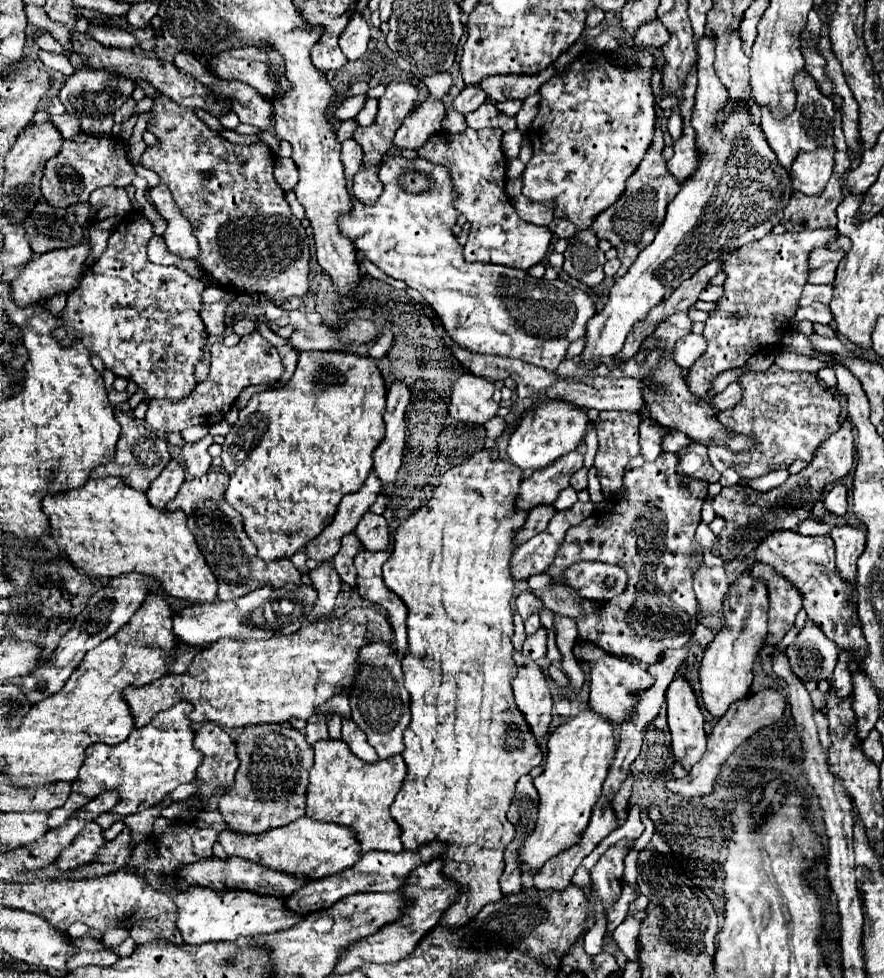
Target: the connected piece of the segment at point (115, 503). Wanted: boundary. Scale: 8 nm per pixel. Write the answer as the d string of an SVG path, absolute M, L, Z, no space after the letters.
M100 478L88 480L82 488L62 492L56 496L46 496L42 510L50 520L52 538L58 544L58 550L84 574L92 578L114 578L130 572L138 572L154 578L166 596L190 600L190 602L214 602L216 600L216 578L210 572L202 552L198 552L194 536L186 528L186 516L182 512L158 512L146 500L146 494L126 488L118 478Z

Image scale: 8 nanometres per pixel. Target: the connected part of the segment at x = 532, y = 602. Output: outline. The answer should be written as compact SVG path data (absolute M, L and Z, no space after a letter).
M522 592L518 598L516 598L516 612L522 616L523 620L526 620L530 614L534 612L540 612L544 608L544 602L536 596L532 596L530 592Z

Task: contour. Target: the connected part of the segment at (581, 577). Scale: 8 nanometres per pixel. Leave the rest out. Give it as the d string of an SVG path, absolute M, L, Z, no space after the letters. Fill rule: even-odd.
M576 562L564 570L562 582L574 590L578 590L584 600L612 600L620 592L626 590L628 574L620 566L602 564L602 562ZM614 576L616 586L606 588L604 578Z

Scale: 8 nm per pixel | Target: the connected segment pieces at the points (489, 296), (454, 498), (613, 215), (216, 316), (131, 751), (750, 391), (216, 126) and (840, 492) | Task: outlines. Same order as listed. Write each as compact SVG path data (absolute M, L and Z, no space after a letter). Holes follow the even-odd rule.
M350 138L350 140L346 140L346 142L342 144L342 164L344 164L344 172L346 172L346 186L351 196L353 208L350 214L342 216L342 220L340 220L340 228L342 228L344 236L348 236L348 238L356 244L356 250L358 250L358 252L362 252L362 254L364 254L364 256L372 262L372 264L376 264L376 266L378 266L384 274L388 274L390 278L402 280L402 282L406 282L406 286L408 286L408 288L418 290L418 292L422 294L422 298L424 298L424 300L426 300L426 302L434 308L434 312L438 314L438 318L440 318L442 326L446 328L448 336L450 336L456 344L462 344L462 348L466 348L466 350L470 350L470 352L478 352L478 354L494 354L494 356L518 358L518 360L522 360L522 362L536 364L536 366L542 366L542 368L546 368L546 370L556 370L556 368L558 368L558 364L566 358L566 350L568 350L568 346L570 346L574 340L578 340L580 336L584 336L584 334L586 334L586 322L588 322L588 320L596 314L596 308L594 308L592 298L590 298L586 292L582 292L580 288L572 288L568 282L562 282L562 280L532 278L532 276L528 276L528 272L514 270L514 268L504 268L504 266L496 266L496 264L466 262L466 260L464 260L464 256L462 256L462 246L458 244L458 240L456 240L456 236L454 236L454 232L452 232L452 226L456 224L456 218L458 218L458 210L454 208L456 194L454 194L454 188L452 188L452 180L450 180L448 172L446 172L442 166L430 164L430 162L426 162L426 160L422 160L422 158L416 158L414 162L410 162L410 160L406 160L406 158L402 158L402 156L388 156L388 158L382 162L382 168L380 168L380 174L378 174L378 176L380 176L380 180L382 180L382 184L384 184L384 192L382 192L382 196L376 200L376 204L374 204L374 206L366 206L366 204L362 204L356 199L351 190L353 186L354 172L358 172L360 162L362 162L362 148L358 148L358 144L354 144L354 140L352 140L352 138ZM404 172L420 172L420 174L428 174L428 176L432 176L432 178L436 180L436 188L432 188L432 190L428 190L428 192L422 192L422 194L410 194L410 192L404 192L404 190L400 188L400 184L398 184L398 178L400 178Z
M482 450L468 462L444 472L440 484L434 488L434 496L396 528L394 548L382 566L382 578L408 608L406 624L410 656L402 660L402 668L406 690L412 696L412 722L404 732L406 750L402 752L408 776L390 806L390 816L400 826L400 840L410 852L366 852L344 872L310 882L286 896L284 904L288 910L308 914L326 910L340 898L358 892L396 892L402 886L406 872L412 872L418 864L428 864L440 852L442 854L438 858L444 862L442 874L446 878L450 876L460 894L454 904L450 904L438 926L460 928L474 920L480 908L502 898L498 880L504 870L504 848L514 838L514 826L508 822L506 812L518 778L528 774L534 766L540 766L544 760L534 736L530 736L530 730L514 704L510 684L516 676L516 664L510 658L514 652L510 642L514 634L510 540L514 538L514 530L526 520L526 512L514 508L520 480L520 468L502 460L490 462L488 454ZM510 730L518 730L518 736L508 736Z
M656 128L654 142L650 146L650 150L646 152L642 164L638 166L636 174L628 180L626 192L620 196L618 202L614 202L606 212L602 212L594 220L592 230L600 238L606 238L618 250L618 260L622 262L622 266L614 278L624 276L628 272L628 268L634 264L634 258L638 258L638 252L642 252L642 248L646 248L654 240L654 232L658 232L658 228L666 216L668 202L674 200L674 196L678 194L680 184L678 184L678 180L674 180L674 176L668 174L666 162L662 158L662 150L664 150L662 130Z
M218 302L218 304L210 304L210 306L202 306L200 310L200 318L208 330L210 336L220 336L224 334L226 326L224 326L224 312L226 310L226 302Z
M178 702L176 706L172 706L164 712L158 712L158 716L154 716L148 726L134 730L128 736L128 740L122 744L118 744L118 746L94 744L94 746L86 748L86 760L80 766L78 778L72 782L72 794L70 794L68 802L62 806L62 808L66 808L68 814L62 812L60 814L62 818L58 818L58 820L68 820L70 812L78 810L80 806L84 806L90 800L94 800L96 796L100 796L104 792L106 784L110 784L110 790L118 792L120 800L110 812L96 818L96 822L102 826L102 830L106 830L128 814L136 814L136 812L142 812L144 808L160 804L166 798L166 794L172 792L176 786L192 782L194 770L202 762L202 754L198 750L194 750L194 746L192 746L194 732L192 732L192 722L188 720L190 712L192 712L192 708L188 702Z
M772 364L766 372L746 372L738 378L742 398L736 406L718 412L716 418L724 430L732 434L744 434L756 440L750 452L722 452L720 444L708 446L708 458L712 466L722 472L722 462L736 470L744 480L754 480L770 470L788 468L794 460L810 462L816 448L828 440L842 426L842 408L832 392L822 390L816 378L808 372L788 372Z
M196 108L194 111L196 112L196 115L202 121L204 121L213 131L219 133L222 129L224 129L220 121L211 114L208 114L208 112L204 110L200 110L198 108Z
M836 484L832 490L828 490L824 496L822 496L822 506L836 514L836 516L844 516L846 514L846 508L848 508L848 490L840 484Z

